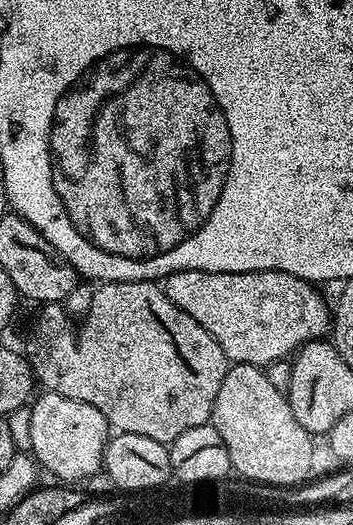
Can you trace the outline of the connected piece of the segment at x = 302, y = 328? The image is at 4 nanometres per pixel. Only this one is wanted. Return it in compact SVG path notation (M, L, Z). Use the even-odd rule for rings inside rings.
M179 271L167 276L162 286L166 297L190 313L222 349L229 364L245 363L265 368L269 363L287 360L295 356L300 348L314 339L324 339L330 331L330 303L319 295L317 288L307 279L299 279L290 273L281 271L247 271L230 273L229 271Z

